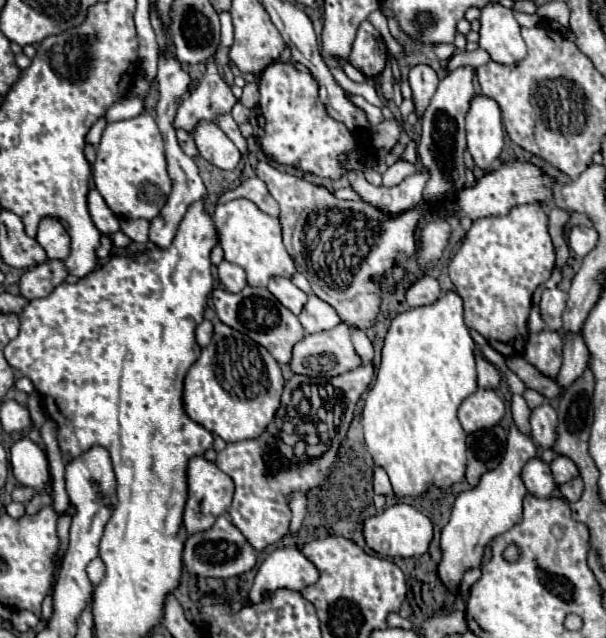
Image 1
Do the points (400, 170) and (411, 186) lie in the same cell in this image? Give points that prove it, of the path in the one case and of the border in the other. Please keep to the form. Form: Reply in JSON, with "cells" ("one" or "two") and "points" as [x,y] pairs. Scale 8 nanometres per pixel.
{"cells":"two","points":[[382,185],[384,187],[399,185],[406,177],[411,177],[414,173],[417,173],[418,166]]}

